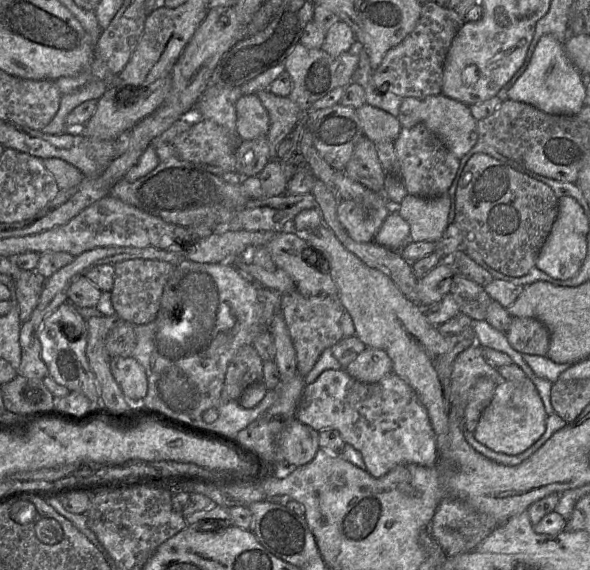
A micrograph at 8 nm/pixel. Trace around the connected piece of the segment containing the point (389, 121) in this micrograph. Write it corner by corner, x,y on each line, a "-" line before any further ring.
368,104
356,109
364,136
374,144
382,141
395,142
401,131
398,118

